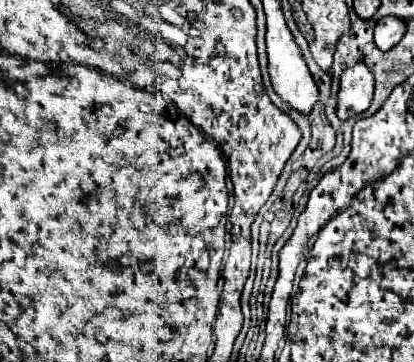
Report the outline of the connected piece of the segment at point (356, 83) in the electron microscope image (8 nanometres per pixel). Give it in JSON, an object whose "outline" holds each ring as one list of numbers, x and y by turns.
{"outline":[[356,62,352,68,346,68,340,82,338,92,338,108,336,114,340,120,348,120,352,116,362,114,374,94,374,76,366,62]]}

